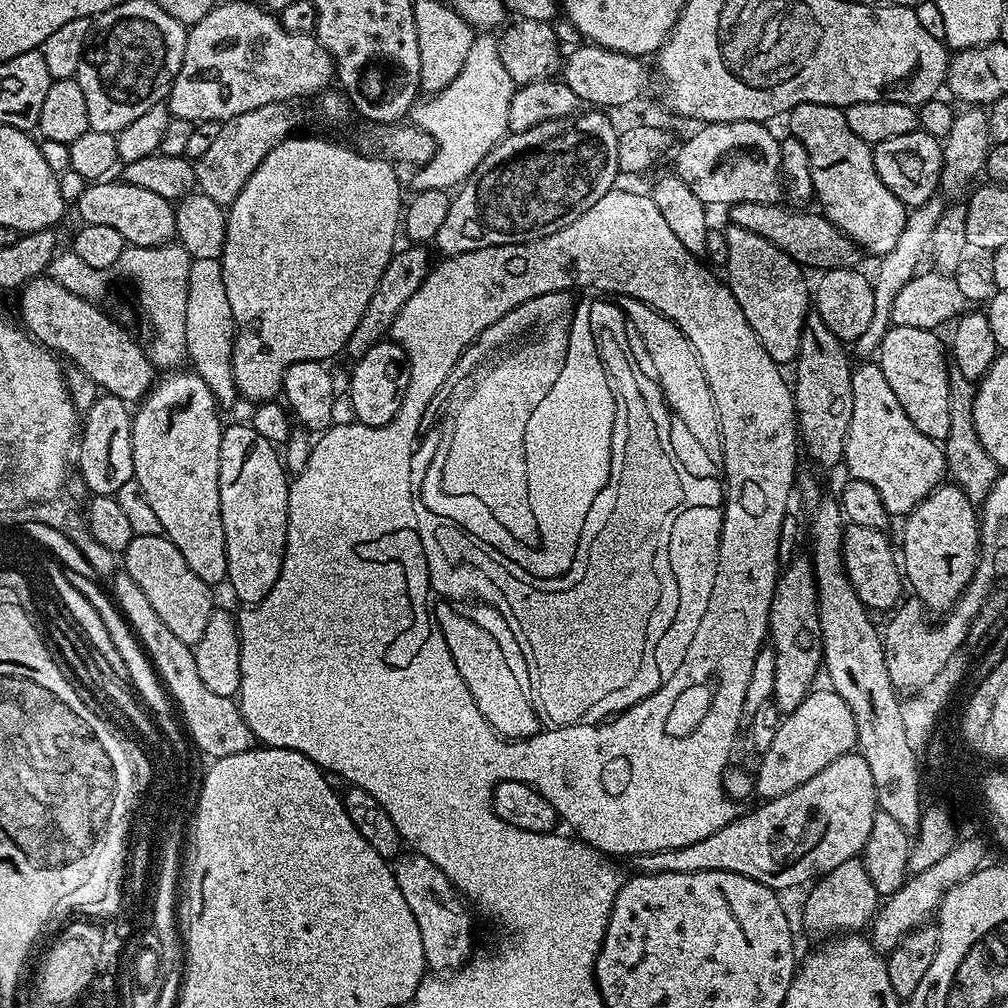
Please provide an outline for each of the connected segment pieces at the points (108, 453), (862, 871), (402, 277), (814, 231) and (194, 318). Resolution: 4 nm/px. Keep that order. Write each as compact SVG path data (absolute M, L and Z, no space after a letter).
M107 394L97 395L96 400L91 404L82 416L82 431L78 436L78 452L80 448L80 468L78 474L86 482L89 493L92 496L115 496L116 492L126 486L126 482L130 482L134 478L134 446L132 445L132 418L133 413L130 411L129 405L124 403L122 398L117 396L110 396Z
M860 858L834 866L834 870L819 877L808 890L804 900L804 924L823 938L855 933L875 917L882 903L882 897L874 890L874 882L870 882L870 874Z
M420 242L408 247L412 248L401 247L392 253L390 262L386 262L386 270L382 270L382 278L378 278L374 298L370 298L370 306L366 306L366 314L362 314L358 326L354 326L354 334L350 334L346 352L347 355L352 355L353 361L360 360L366 354L366 350L370 350L370 346L379 344L391 333L394 318L398 318L398 310L402 310L402 306L410 302L414 290L418 290L418 286L422 286L422 282L428 276L430 263L428 264L428 252L424 249L427 247Z
M738 202L731 205L731 223L742 230L750 230L754 234L762 234L774 246L778 246L790 258L794 258L805 269L820 268L854 268L861 262L861 249L838 226L834 226L819 211L791 212L788 208L780 208L779 203L763 204L762 202Z
M202 258L191 263L189 272L188 305L186 306L186 346L187 359L191 369L198 373L210 392L214 394L217 405L226 411L235 406L240 395L233 380L236 371L233 350L235 340L233 312L226 295L219 260Z

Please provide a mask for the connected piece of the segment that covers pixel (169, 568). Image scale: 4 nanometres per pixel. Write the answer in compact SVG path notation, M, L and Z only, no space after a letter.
M133 536L122 553L122 568L142 588L150 606L154 606L158 618L170 626L170 631L177 638L182 638L182 642L195 646L206 631L206 622L210 622L214 611L213 589L202 582L190 566L186 566L186 558L182 558L167 536Z

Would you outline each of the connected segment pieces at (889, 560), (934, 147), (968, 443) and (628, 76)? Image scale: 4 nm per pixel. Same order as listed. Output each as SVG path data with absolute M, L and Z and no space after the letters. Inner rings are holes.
M849 523L844 529L844 565L847 577L850 578L859 600L874 612L886 608L895 609L906 592L906 584L902 579L902 564L898 559L897 549L895 552L888 541L888 534L878 528L867 528L864 524Z
M923 130L898 134L898 138L878 142L872 149L872 157L874 170L878 170L878 178L886 182L886 190L890 190L890 194L897 196L909 209L918 208L937 195L944 162L944 145L937 137Z
M953 367L948 373L948 385L950 386L950 434L942 441L944 459L948 462L947 475L973 502L983 502L996 482L998 469L994 458L986 454L978 438L978 430L974 430L976 384L968 380L966 374L962 374L962 370Z
M581 43L581 48L568 52L563 61L562 79L570 90L574 90L577 101L595 106L600 110L620 108L632 104L648 88L648 68L639 56L628 56L625 52L615 52L609 48L599 48L596 44Z

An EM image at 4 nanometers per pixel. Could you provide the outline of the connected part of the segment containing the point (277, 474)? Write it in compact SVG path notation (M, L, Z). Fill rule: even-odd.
M251 423L227 425L222 434L222 446L220 447L220 469L218 470L218 494L220 495L220 513L222 514L222 530L226 538L226 566L228 567L227 587L232 587L232 592L241 601L244 606L251 606L262 602L262 598L266 598L266 594L270 594L270 590L274 590L274 582L278 582L278 574L282 570L282 562L284 561L284 547L286 546L286 534L288 533L288 485L290 476L284 473L284 464L280 461L277 445L271 444L266 438L262 438L262 434L258 434L258 430L252 428Z

